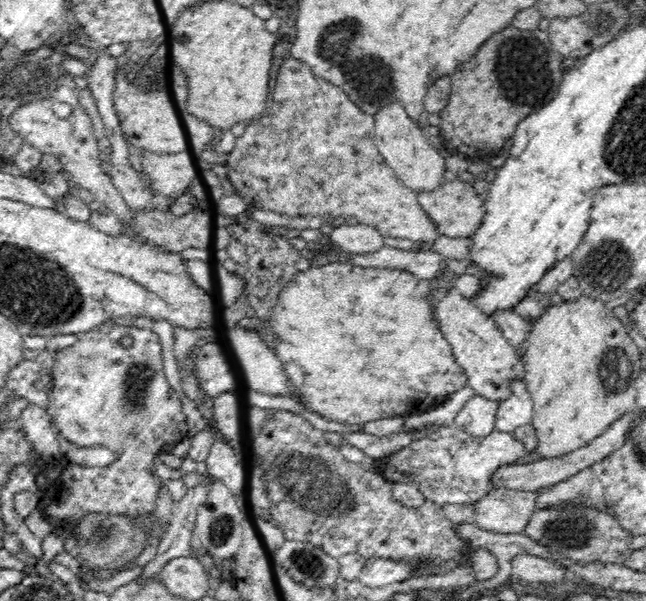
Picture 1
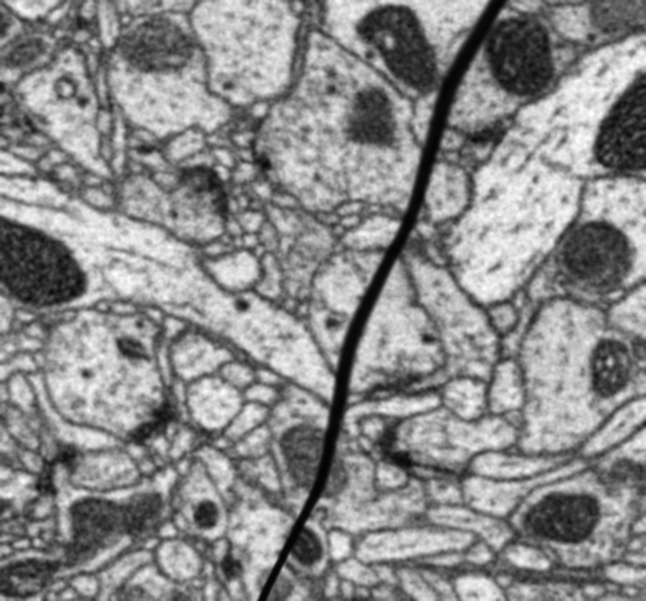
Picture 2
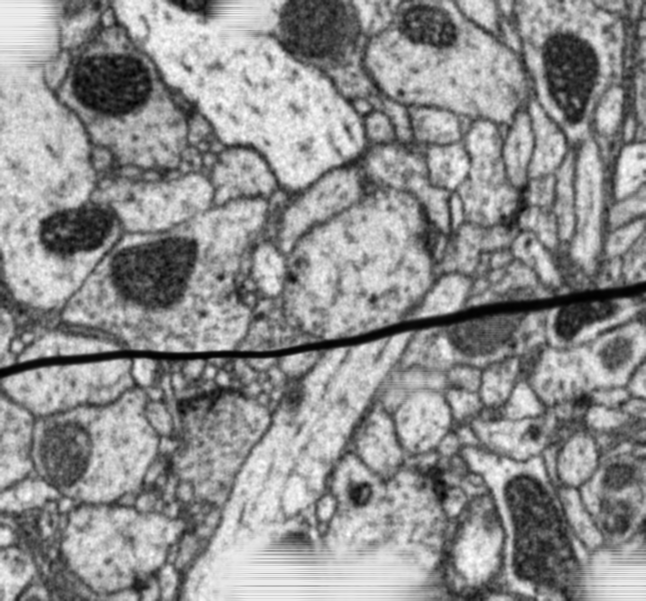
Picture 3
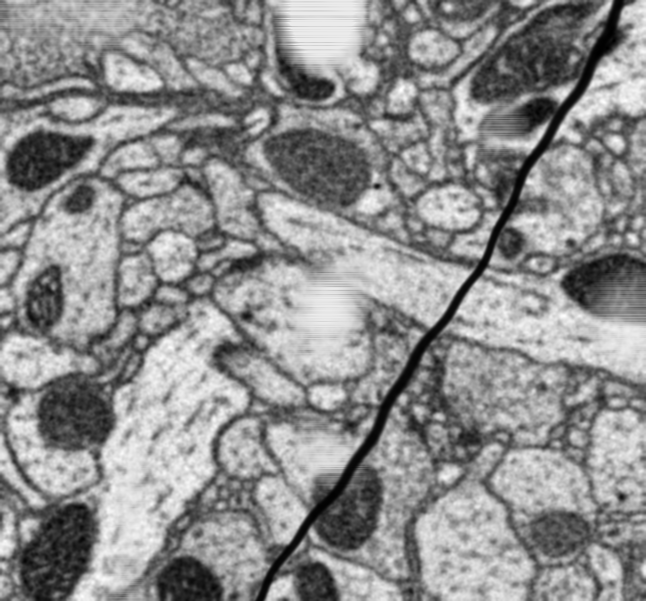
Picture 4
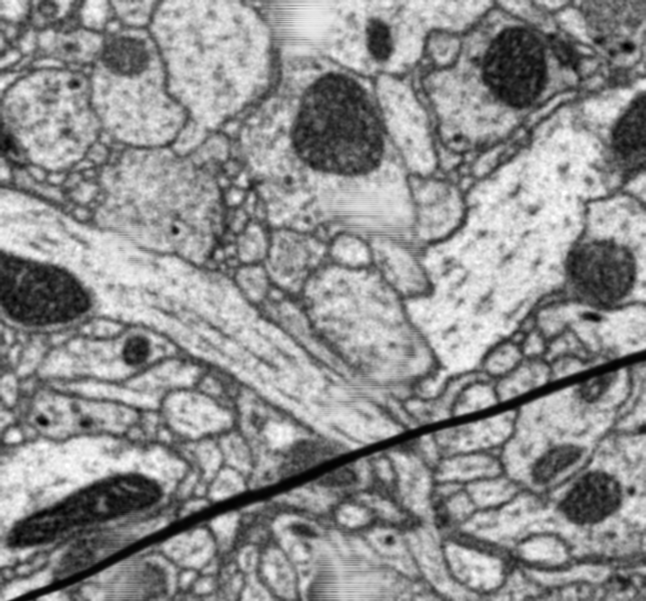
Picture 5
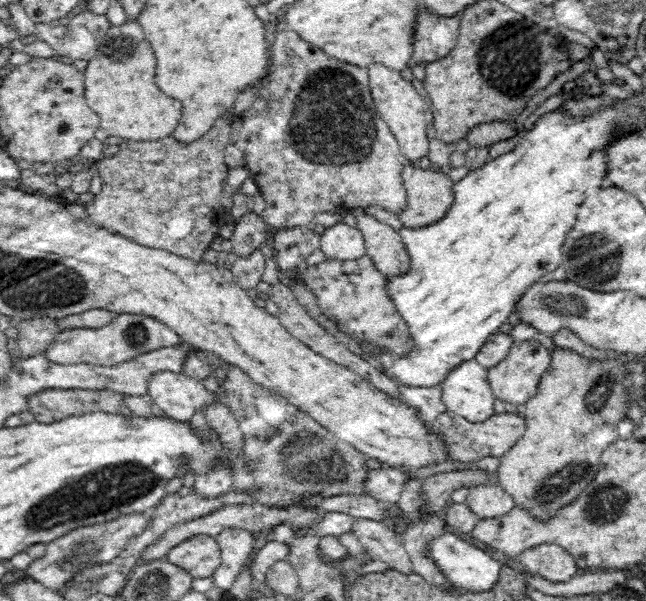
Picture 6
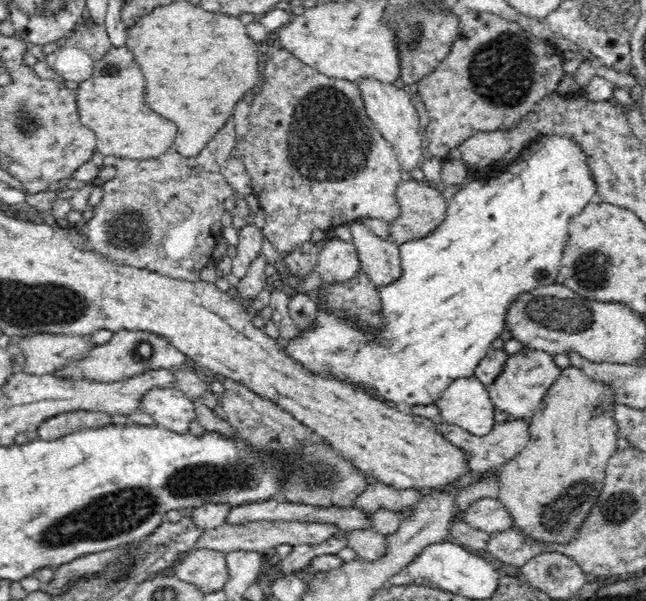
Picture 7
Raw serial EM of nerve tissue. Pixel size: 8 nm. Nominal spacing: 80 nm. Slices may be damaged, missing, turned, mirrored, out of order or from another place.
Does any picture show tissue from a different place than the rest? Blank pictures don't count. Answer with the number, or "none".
none

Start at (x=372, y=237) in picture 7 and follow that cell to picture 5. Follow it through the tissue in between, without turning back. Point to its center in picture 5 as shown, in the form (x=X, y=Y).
(x=399, y=267)

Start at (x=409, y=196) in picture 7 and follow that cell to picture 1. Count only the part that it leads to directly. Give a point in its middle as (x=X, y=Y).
(x=456, y=221)

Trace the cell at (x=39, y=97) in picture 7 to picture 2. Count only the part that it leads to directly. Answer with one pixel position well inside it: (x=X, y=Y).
(x=69, y=123)

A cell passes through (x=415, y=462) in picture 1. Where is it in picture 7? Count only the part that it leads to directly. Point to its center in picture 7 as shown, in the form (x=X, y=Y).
(x=504, y=442)

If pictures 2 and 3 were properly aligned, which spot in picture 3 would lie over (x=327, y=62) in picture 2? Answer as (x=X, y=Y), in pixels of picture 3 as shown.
(x=97, y=304)

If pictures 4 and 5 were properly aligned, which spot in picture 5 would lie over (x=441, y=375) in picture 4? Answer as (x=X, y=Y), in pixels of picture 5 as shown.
(x=219, y=232)

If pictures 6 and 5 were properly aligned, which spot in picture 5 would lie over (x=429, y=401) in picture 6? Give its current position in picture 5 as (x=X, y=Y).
(x=434, y=413)

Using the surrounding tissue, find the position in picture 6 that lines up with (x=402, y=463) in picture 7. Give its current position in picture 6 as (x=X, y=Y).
(x=398, y=446)

